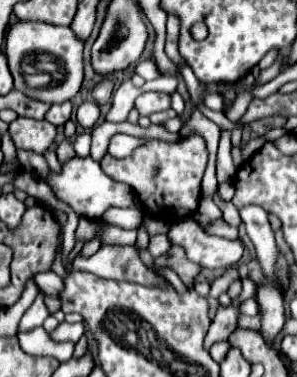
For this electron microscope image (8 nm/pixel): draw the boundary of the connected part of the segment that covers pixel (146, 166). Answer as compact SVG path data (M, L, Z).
M195 134L171 144L147 140L145 146L137 148L131 156L121 160L107 154L101 160L101 168L113 180L129 184L135 190L137 198L141 200L141 206L145 208L145 214L151 214L165 222L175 222L177 218L187 218L191 216L191 212L197 212L201 196L201 178L207 168L207 158L209 152L205 140Z

